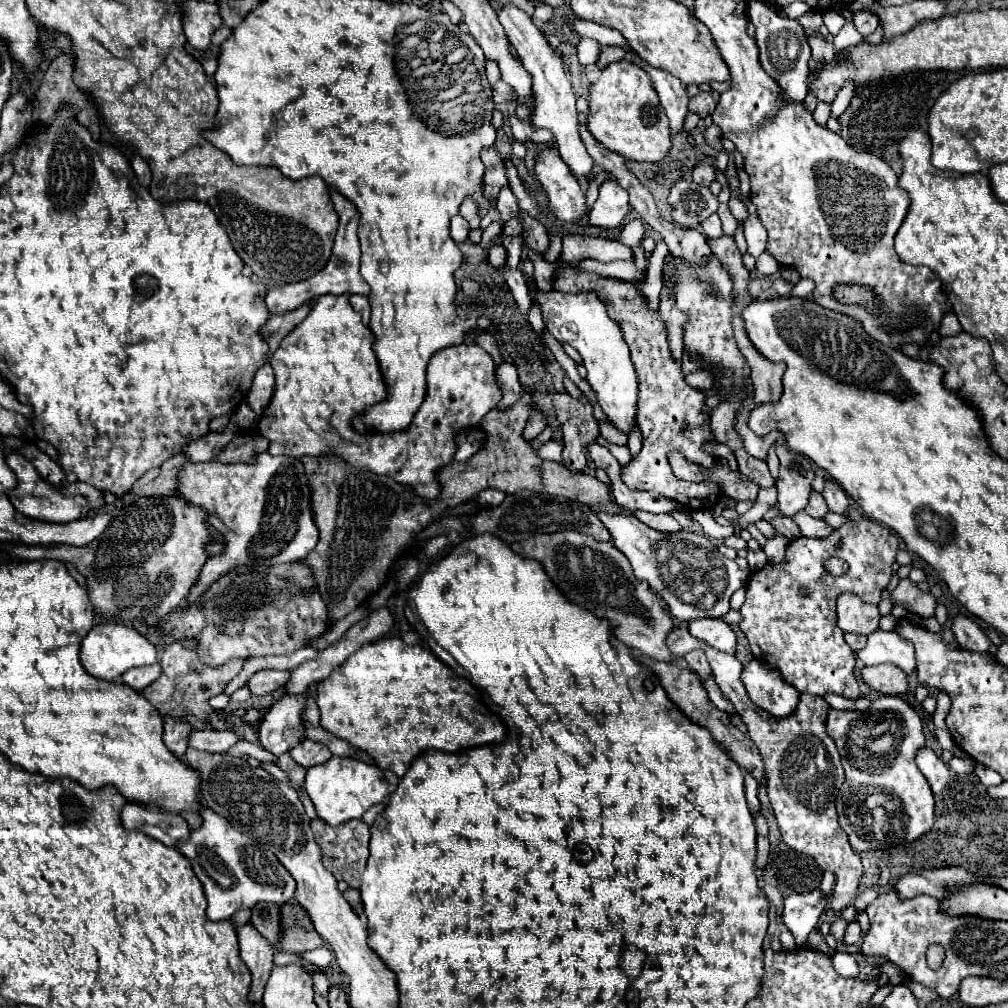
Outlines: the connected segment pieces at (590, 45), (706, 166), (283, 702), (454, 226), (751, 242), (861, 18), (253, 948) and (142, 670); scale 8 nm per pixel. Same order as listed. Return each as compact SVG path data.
M580 39L578 43L578 61L582 65L592 65L598 61L598 55L600 55L600 45L594 41L594 39Z
M700 163L692 169L692 181L704 187L710 187L712 181L716 181L716 169L710 163Z
M304 693L296 697L282 695L282 699L278 699L262 717L258 739L266 751L282 755L304 741L304 727L300 725L300 701L304 701L302 697Z
M456 215L450 219L450 237L456 241L456 243L464 243L468 241L468 233L470 233L470 225L464 217Z
M748 215L748 219L744 219L742 229L744 229L746 243L748 243L748 253L752 257L758 257L766 245L766 229L762 221L758 219L758 215Z
M858 11L858 13L854 13L854 27L856 27L856 31L860 33L860 35L870 35L870 33L874 33L876 29L878 29L878 17L876 15L872 15L872 13L868 13L868 11Z
M252 923L236 927L236 933L240 943L240 957L252 973L250 1001L260 1003L264 995L264 985L270 977L270 969L274 967L272 945L264 937L260 937L260 933L252 927Z
M154 663L154 665L148 665L148 667L136 667L136 669L128 669L124 675L122 675L122 683L136 689L136 691L142 691L144 687L148 687L152 681L156 681L156 677L160 677L160 665Z

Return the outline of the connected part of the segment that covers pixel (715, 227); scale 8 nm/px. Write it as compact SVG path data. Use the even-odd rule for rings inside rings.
M714 213L712 217L702 221L702 231L706 237L720 237L722 235L722 225L720 225L720 217Z

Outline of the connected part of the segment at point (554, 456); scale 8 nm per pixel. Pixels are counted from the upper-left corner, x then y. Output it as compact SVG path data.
M550 439L550 441L542 443L534 453L536 453L540 459L544 459L544 461L560 461L560 459L562 459L562 457L560 457L560 453L562 453L562 443Z

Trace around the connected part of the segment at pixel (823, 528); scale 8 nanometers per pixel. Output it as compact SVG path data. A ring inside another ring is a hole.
M806 511L792 515L792 521L800 527L802 537L828 537L828 533L832 531L832 527L828 523L824 523L822 519L814 519L814 517L806 515Z

